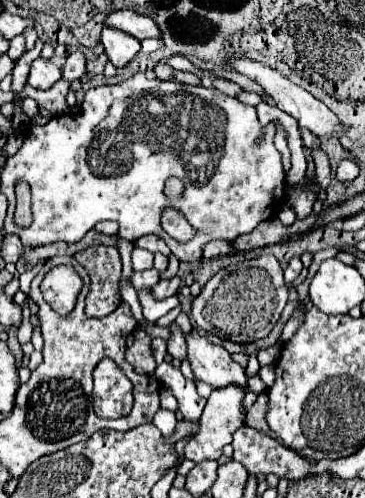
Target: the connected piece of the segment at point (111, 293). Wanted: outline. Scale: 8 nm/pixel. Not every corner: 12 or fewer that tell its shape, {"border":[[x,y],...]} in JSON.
{"border":[[114,246],[74,258],[88,270],[86,314],[102,318],[118,302],[122,262]]}

